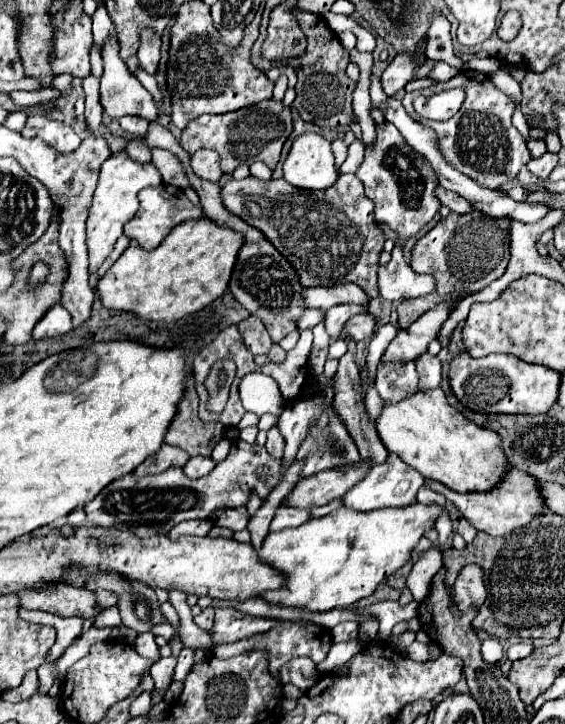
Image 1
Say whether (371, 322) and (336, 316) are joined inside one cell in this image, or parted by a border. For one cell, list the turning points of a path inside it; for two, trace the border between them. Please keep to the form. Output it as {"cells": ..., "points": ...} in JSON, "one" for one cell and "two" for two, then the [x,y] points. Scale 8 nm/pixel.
{"cells":"two","points":[[340,338],[341,331],[344,330],[349,319],[365,311]]}

